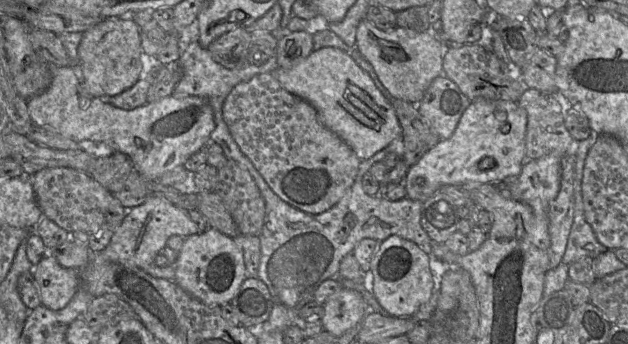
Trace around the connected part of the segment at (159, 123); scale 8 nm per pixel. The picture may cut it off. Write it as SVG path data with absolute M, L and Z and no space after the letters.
M49 65L52 82L48 89L27 101L28 112L35 125L49 128L76 142L103 142L113 150L128 155L135 171L150 180L184 165L198 150L207 147L215 128L213 109L199 96L165 97L131 110L113 106L109 96L87 98L80 92L80 65Z

